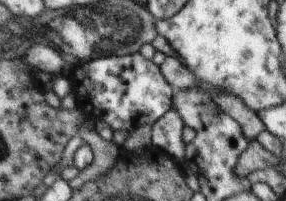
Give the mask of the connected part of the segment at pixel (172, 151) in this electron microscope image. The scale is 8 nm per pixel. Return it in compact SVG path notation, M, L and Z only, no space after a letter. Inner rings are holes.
M169 109L152 126L152 146L165 150L181 164L187 158L185 156L186 144L183 142L183 128L185 124L178 112Z

